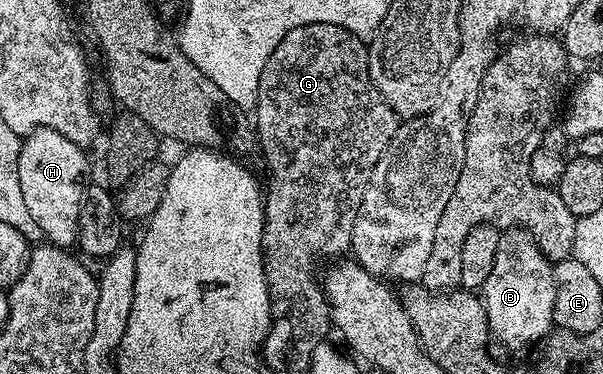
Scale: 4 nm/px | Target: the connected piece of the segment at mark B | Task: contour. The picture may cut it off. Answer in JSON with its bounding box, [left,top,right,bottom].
[483,230,555,348]

